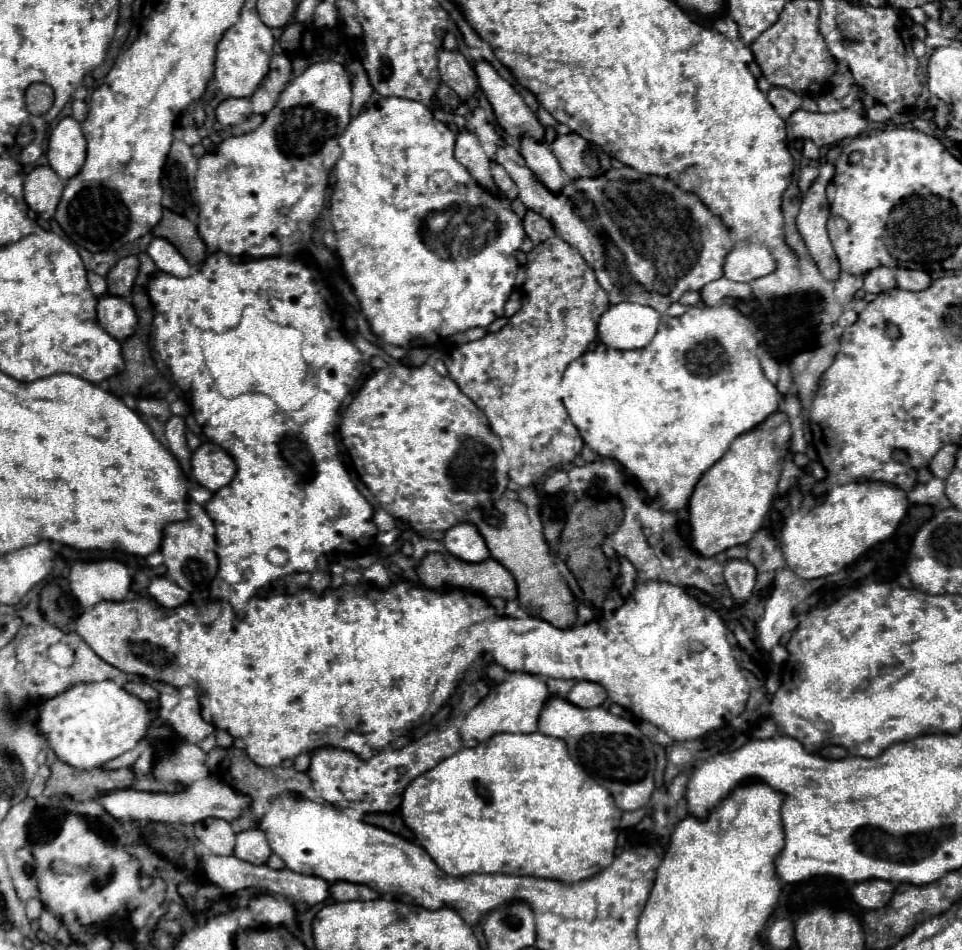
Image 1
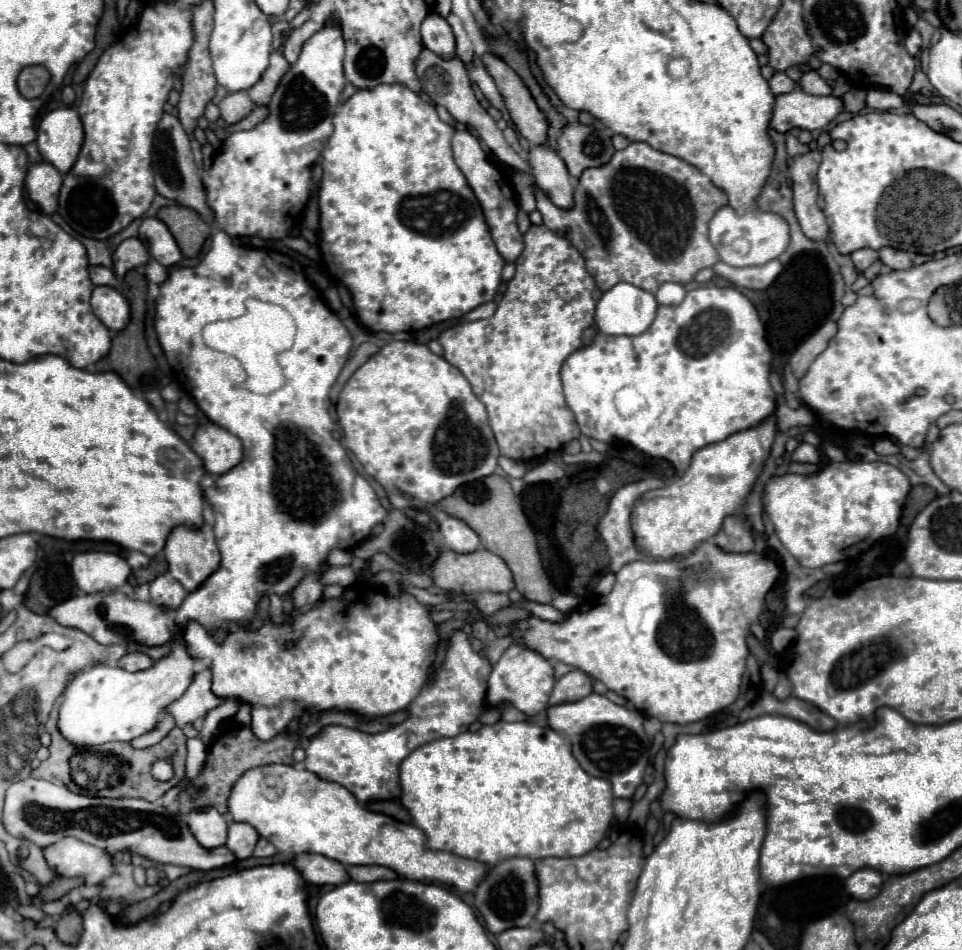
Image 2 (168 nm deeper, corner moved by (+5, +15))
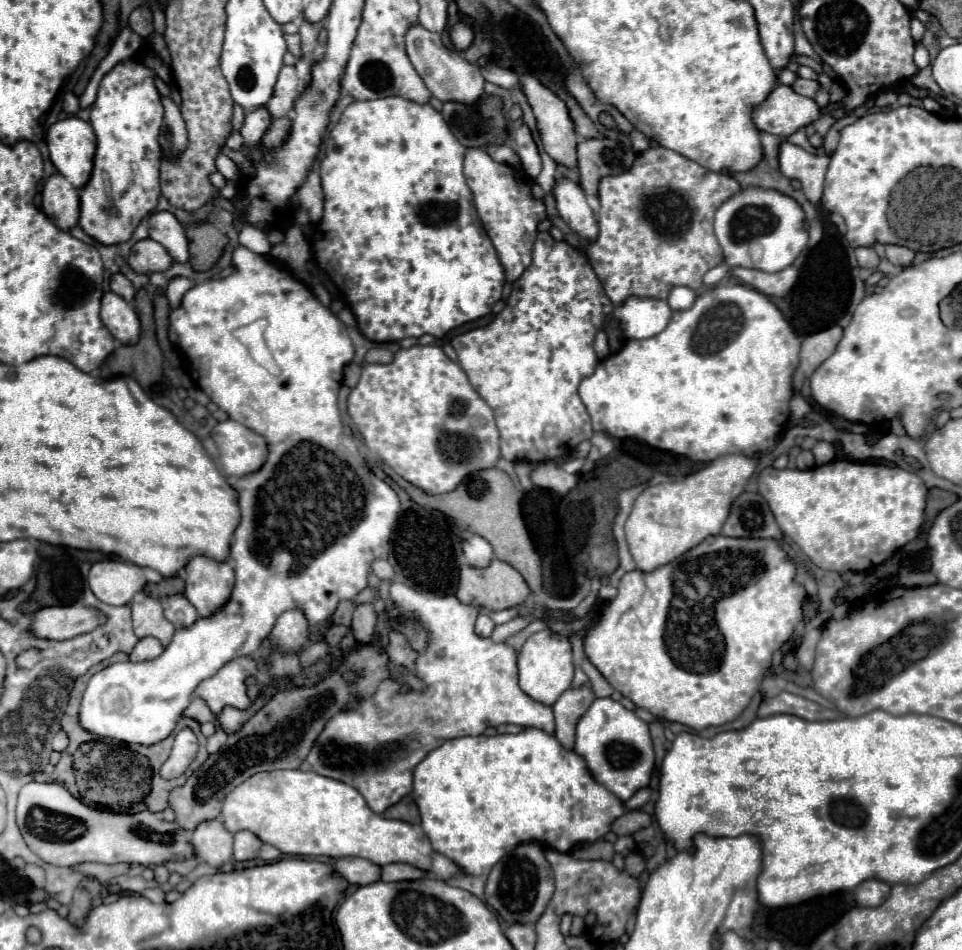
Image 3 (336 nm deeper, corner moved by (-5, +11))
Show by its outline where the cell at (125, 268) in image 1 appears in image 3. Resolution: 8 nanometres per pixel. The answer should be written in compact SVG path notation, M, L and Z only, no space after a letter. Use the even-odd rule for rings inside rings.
M142 239L132 247L128 263L136 273L150 275L154 271L166 271L172 265L172 257L168 257L168 251L160 243Z

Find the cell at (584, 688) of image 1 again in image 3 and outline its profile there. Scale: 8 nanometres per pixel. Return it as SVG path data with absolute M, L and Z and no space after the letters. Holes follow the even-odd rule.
M578 687L578 689L568 689L560 695L560 699L552 705L554 717L556 717L556 739L566 747L574 747L574 729L576 721L588 711L592 701L596 699L594 691L590 687Z

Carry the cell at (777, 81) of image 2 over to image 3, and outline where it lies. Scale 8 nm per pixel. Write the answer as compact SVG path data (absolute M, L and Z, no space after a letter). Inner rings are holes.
M798 77L798 79L794 81L794 85L792 85L792 89L794 89L796 93L804 95L804 97L814 97L814 93L818 91L818 87L820 87L818 81L808 81L808 79L802 79L802 77Z

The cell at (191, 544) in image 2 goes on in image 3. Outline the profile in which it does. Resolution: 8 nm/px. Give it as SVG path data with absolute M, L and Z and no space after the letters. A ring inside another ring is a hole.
M206 555L192 557L186 567L184 595L198 609L200 617L212 615L228 601L234 585L234 569L228 561L214 561Z

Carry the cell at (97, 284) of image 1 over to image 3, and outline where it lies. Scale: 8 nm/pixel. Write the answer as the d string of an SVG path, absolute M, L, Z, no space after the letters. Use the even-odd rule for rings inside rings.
M122 273L112 275L112 279L110 279L110 289L112 289L116 295L124 297L126 301L132 301L132 299L134 299L134 293L136 293L136 289L132 287L132 283L130 283Z

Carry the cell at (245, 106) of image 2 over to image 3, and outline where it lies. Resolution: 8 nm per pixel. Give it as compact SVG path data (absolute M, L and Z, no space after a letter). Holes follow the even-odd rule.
M264 107L248 111L244 117L244 123L242 123L242 129L240 129L246 145L258 145L260 137L264 135L264 131L270 125L270 121L272 121L272 117Z

